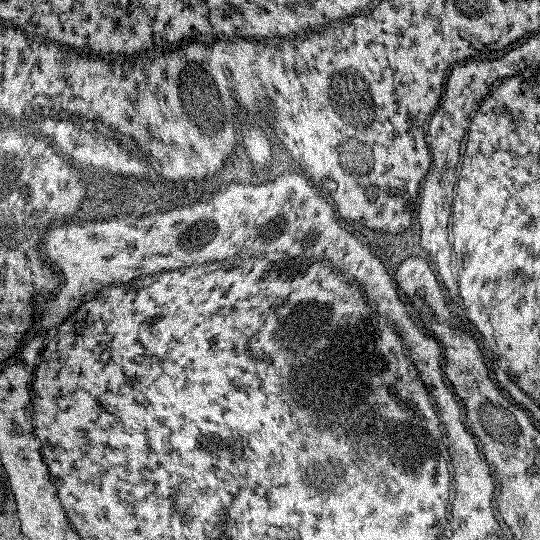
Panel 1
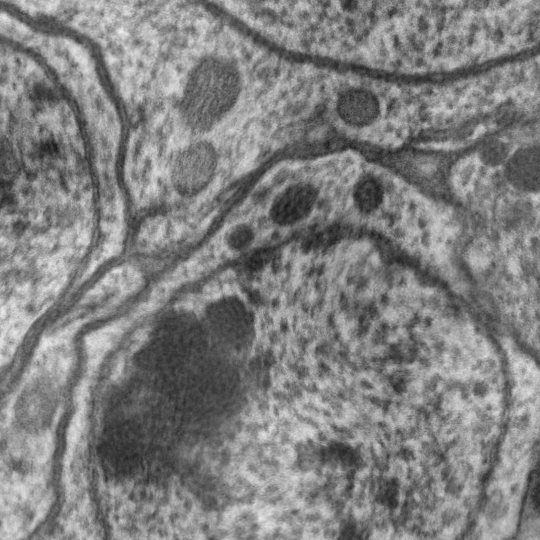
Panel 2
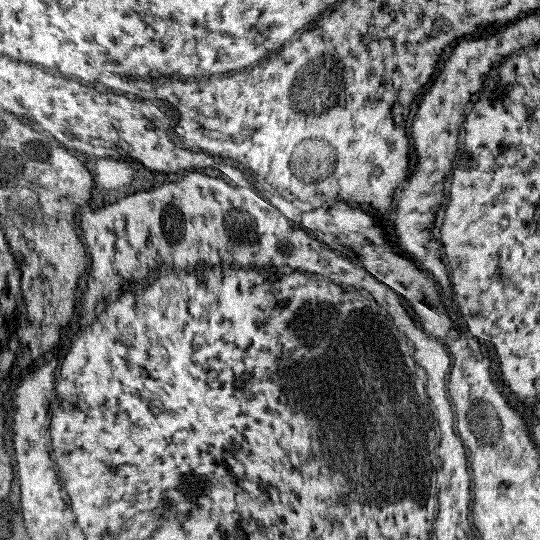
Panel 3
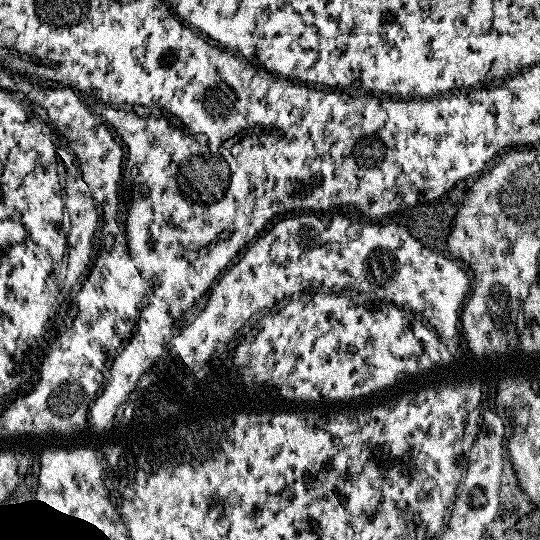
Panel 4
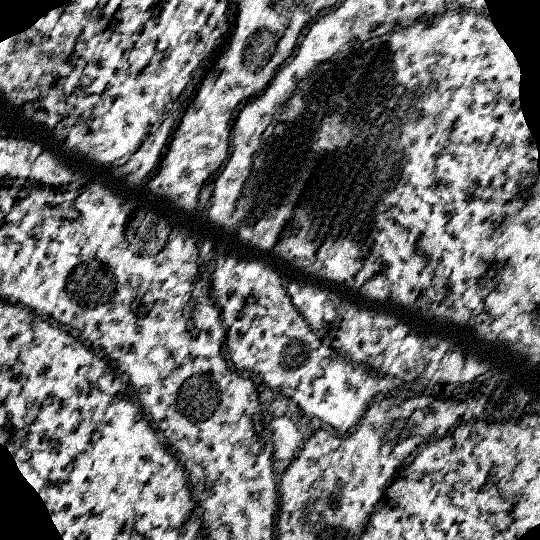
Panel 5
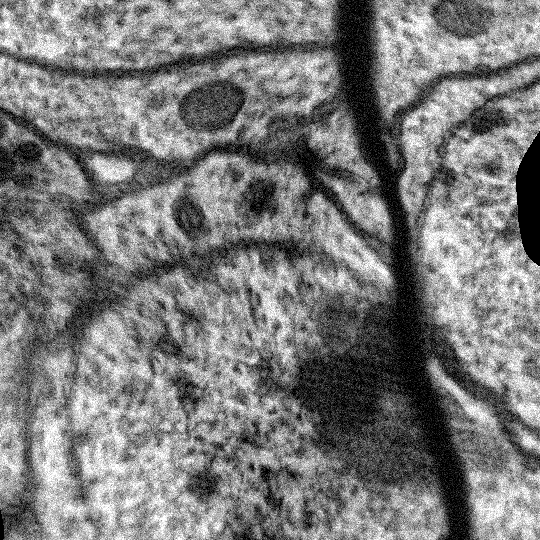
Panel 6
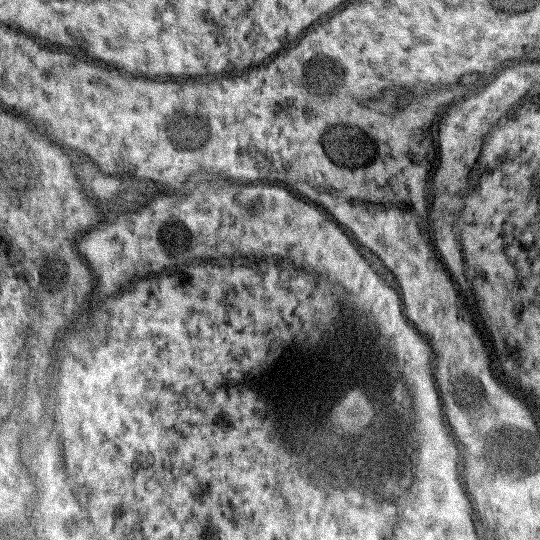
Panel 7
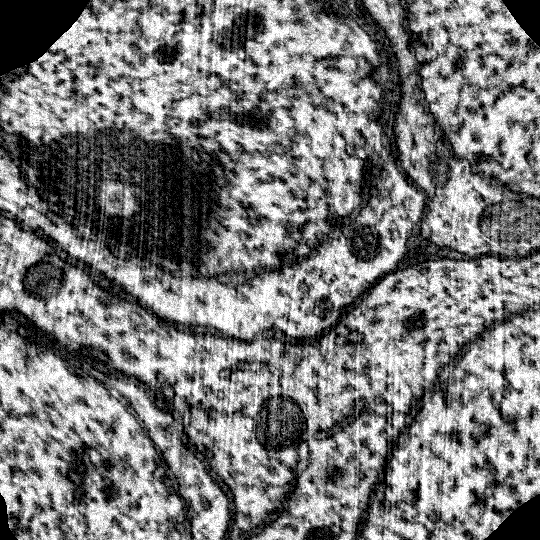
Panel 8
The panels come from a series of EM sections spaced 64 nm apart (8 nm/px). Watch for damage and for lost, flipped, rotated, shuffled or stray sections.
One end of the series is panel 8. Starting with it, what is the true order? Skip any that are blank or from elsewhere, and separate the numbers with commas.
8, 4, 7, 5, 6, 3, 2, 1

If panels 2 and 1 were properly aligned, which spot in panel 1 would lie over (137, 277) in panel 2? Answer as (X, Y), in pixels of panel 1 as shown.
(401, 272)

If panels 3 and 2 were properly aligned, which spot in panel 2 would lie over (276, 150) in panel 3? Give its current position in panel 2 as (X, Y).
(229, 152)

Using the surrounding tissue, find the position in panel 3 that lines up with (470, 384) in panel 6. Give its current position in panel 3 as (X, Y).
(508, 391)

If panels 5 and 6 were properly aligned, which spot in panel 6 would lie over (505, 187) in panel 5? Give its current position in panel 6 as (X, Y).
(259, 528)

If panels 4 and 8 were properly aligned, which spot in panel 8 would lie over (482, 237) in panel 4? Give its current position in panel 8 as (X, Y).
(453, 217)

